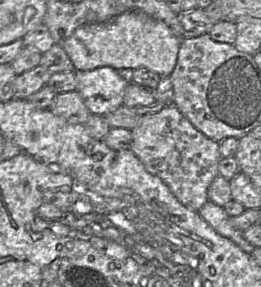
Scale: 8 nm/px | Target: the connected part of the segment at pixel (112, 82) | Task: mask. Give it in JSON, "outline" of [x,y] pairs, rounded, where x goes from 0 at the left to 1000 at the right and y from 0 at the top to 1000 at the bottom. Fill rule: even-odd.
{"outline":[[[429,233],[291,247],[291,317],[349,397],[402,404],[471,366],[490,286]]]}

